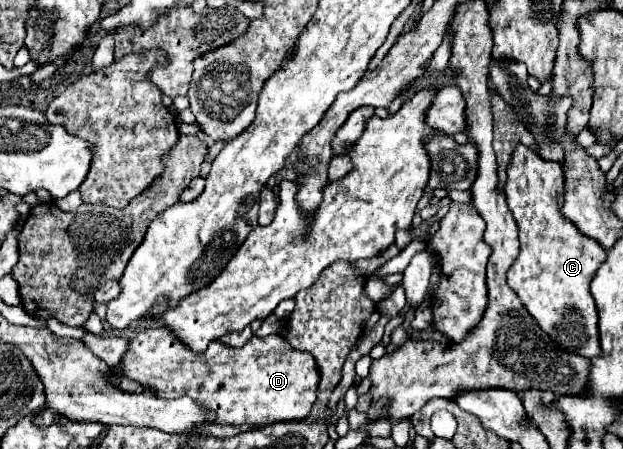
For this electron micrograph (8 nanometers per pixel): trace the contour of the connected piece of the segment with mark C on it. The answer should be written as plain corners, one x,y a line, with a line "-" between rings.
518,146
512,156
512,166
508,166
506,180
506,204
512,212
518,232
520,232
520,256
516,258
512,270
508,270
508,286
516,290
520,300
524,300
526,310
536,318
540,328
564,350
580,354
584,358
602,356
598,340
598,312
594,298
590,294
590,282
598,266
606,260
606,250
592,238
580,234
574,222
562,216
560,208
564,204
564,172
558,162
542,160
532,148

